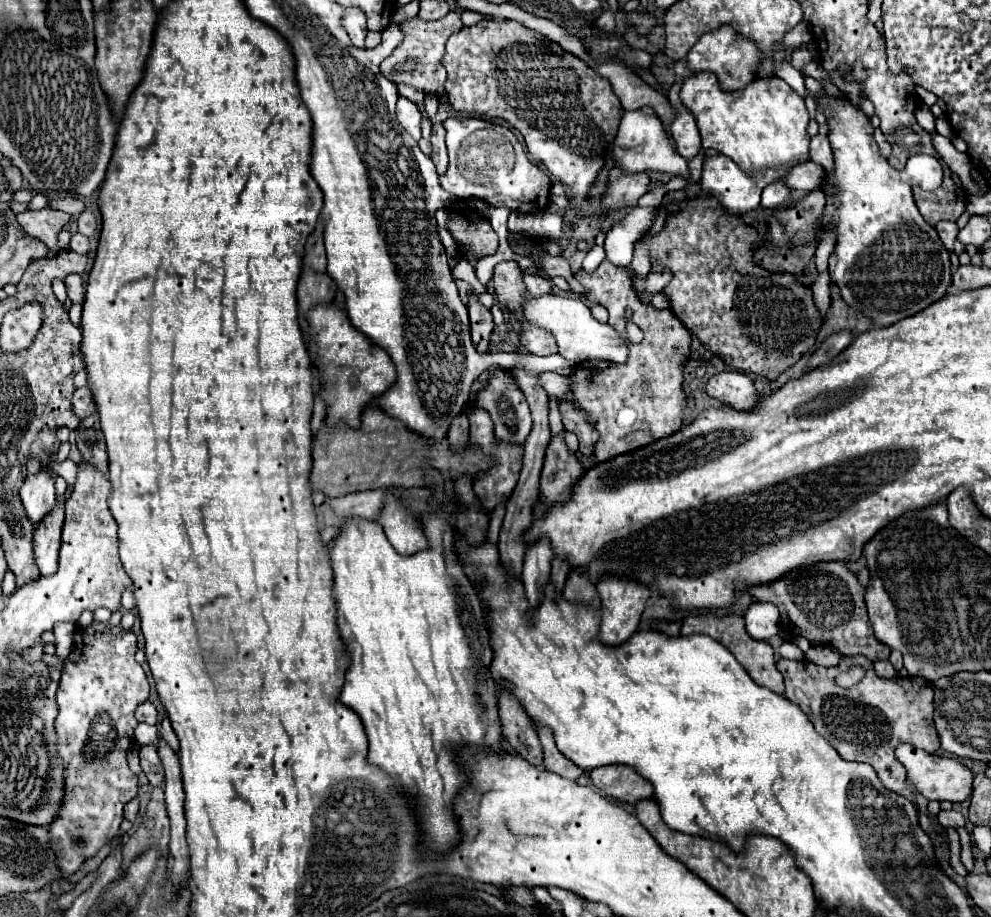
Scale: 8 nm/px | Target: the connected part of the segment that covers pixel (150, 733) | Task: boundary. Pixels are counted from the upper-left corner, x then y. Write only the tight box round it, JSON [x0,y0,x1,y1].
[134,723,158,747]

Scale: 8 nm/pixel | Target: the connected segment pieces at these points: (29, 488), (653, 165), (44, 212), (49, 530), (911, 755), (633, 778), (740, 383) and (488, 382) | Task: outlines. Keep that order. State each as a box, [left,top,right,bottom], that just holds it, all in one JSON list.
[[20,469,56,523],[614,111,688,175],[16,207,70,253],[34,503,64,575],[896,745,972,803],[590,765,654,803],[706,370,760,411],[470,367,532,445]]

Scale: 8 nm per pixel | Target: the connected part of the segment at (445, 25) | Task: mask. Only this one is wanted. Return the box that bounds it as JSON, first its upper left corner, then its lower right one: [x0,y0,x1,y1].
[380,13,462,95]

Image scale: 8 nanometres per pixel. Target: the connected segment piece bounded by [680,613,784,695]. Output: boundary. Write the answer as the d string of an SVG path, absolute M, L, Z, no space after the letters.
M700 613L700 615L690 615L684 619L682 623L682 629L680 629L682 635L692 635L692 633L706 633L714 639L718 639L724 647L730 649L730 653L738 659L740 665L744 665L744 669L748 671L748 675L762 687L768 687L772 689L774 693L784 693L784 679L782 675L778 673L776 669L776 661L774 661L774 651L770 647L770 643L766 641L754 641L746 629L744 629L744 617L742 615L712 615L712 613Z

